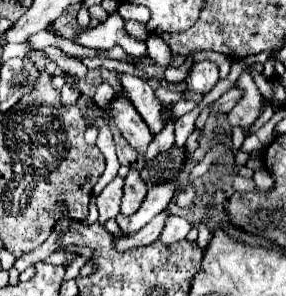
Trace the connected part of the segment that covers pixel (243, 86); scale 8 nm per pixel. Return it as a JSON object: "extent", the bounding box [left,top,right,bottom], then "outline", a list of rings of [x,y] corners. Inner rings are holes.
{"extent":[224,72,262,134],"outline":[[[242,72],[240,78],[238,78],[238,84],[236,84],[240,90],[242,90],[242,96],[240,100],[236,102],[236,106],[226,114],[224,122],[228,126],[244,126],[246,128],[246,134],[248,134],[248,128],[250,124],[260,116],[262,112],[262,94],[258,90],[258,86],[254,84],[254,78],[250,72]]]}

